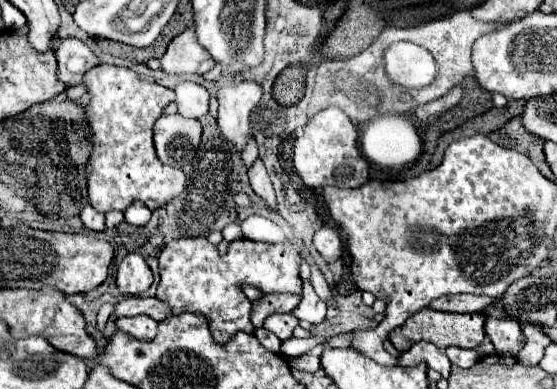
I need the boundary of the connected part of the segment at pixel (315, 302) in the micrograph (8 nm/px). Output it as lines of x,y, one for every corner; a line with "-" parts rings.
304,281
302,284
302,301
296,307
296,311
292,311
292,315
296,315
298,319
306,319
310,323
322,323
326,319
326,301
322,301
316,291
312,289
310,282

